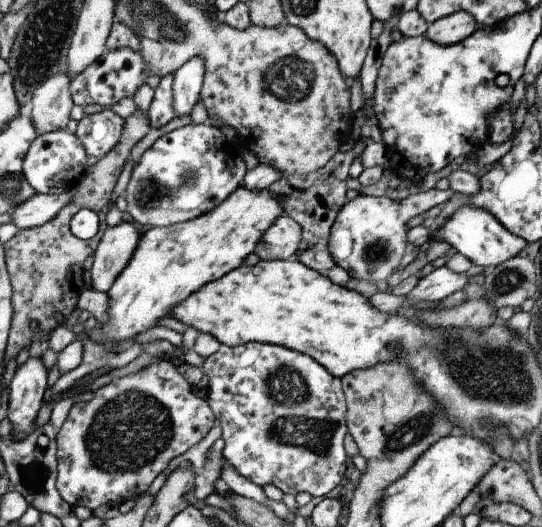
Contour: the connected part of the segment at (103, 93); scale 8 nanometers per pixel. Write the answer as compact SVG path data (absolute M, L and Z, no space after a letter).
M129 47L106 50L101 57L97 57L91 65L87 65L81 73L77 73L68 83L72 105L84 107L89 103L111 108L123 97L133 97L135 91L145 85L145 78L149 75L145 61L141 59L141 51L131 51Z

